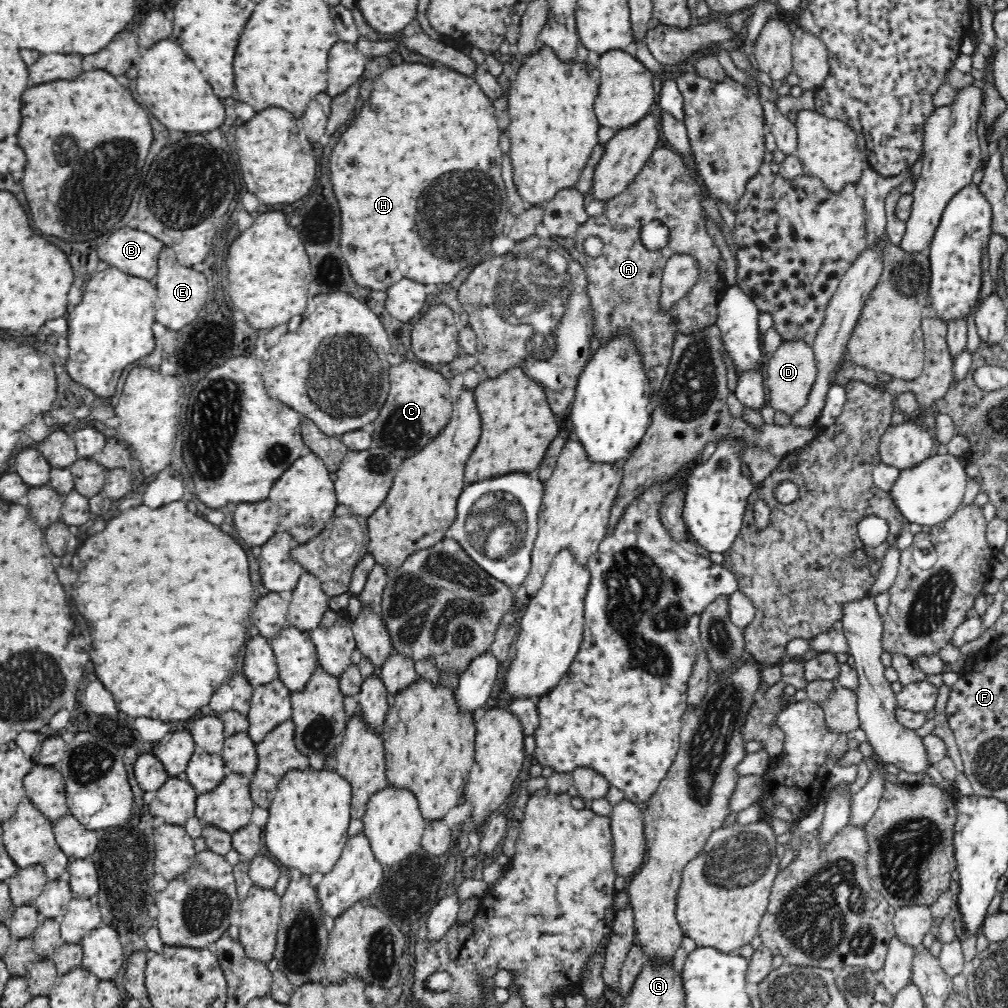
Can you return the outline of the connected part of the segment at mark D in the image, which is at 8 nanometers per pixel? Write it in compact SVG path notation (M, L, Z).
M802 339L782 341L769 359L767 367L768 402L772 408L781 410L792 418L794 413L807 403L817 375L817 362L813 347Z

